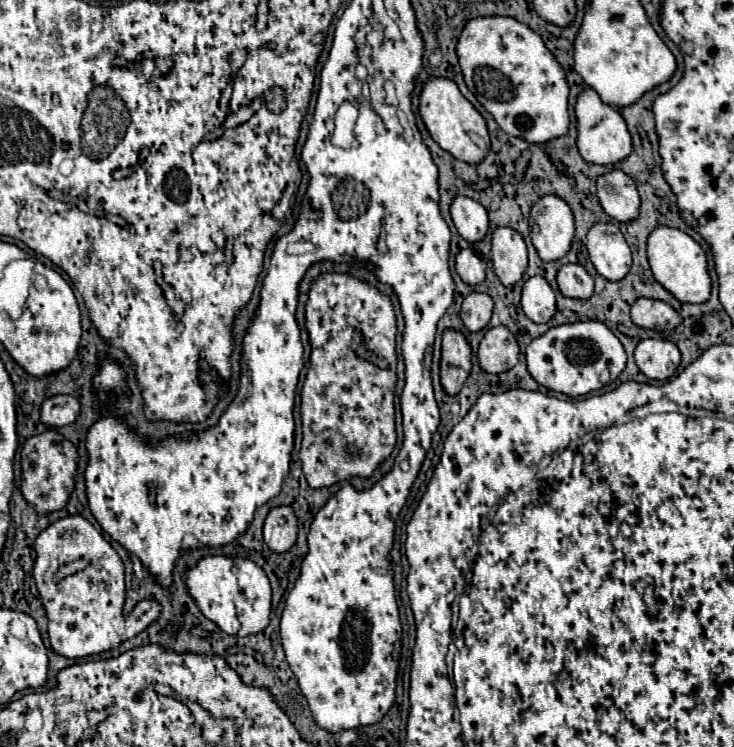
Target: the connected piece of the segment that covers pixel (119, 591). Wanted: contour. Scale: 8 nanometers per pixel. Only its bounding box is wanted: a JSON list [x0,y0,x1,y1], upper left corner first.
[33,517,161,659]

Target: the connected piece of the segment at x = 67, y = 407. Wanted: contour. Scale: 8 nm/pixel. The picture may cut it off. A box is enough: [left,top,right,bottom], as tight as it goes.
[41,395,81,427]

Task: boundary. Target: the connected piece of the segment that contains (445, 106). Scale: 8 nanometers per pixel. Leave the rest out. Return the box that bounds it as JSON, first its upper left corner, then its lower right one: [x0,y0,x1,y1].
[419,79,491,165]

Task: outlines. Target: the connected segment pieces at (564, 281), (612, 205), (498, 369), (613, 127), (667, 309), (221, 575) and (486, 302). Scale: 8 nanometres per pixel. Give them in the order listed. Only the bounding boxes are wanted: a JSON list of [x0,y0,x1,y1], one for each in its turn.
[[557,263,593,299],[597,169,641,223],[477,325,519,373],[575,87,633,165],[631,299,683,331],[185,557,271,635],[461,293,493,333]]

